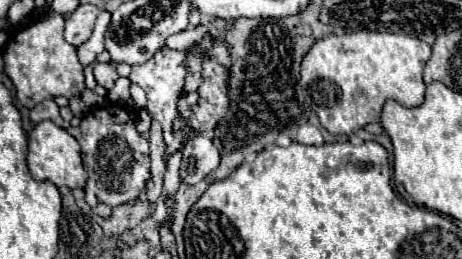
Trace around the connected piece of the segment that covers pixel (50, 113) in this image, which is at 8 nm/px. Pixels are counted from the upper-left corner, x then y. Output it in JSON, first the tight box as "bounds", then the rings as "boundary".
{"bounds":[30,100,66,128],"boundary":[[[44,100],[44,102],[36,104],[36,106],[30,110],[30,122],[32,122],[32,126],[40,124],[42,120],[52,120],[56,126],[66,128],[66,122],[64,122],[62,116],[58,114],[58,106],[56,106],[54,100]]]}

